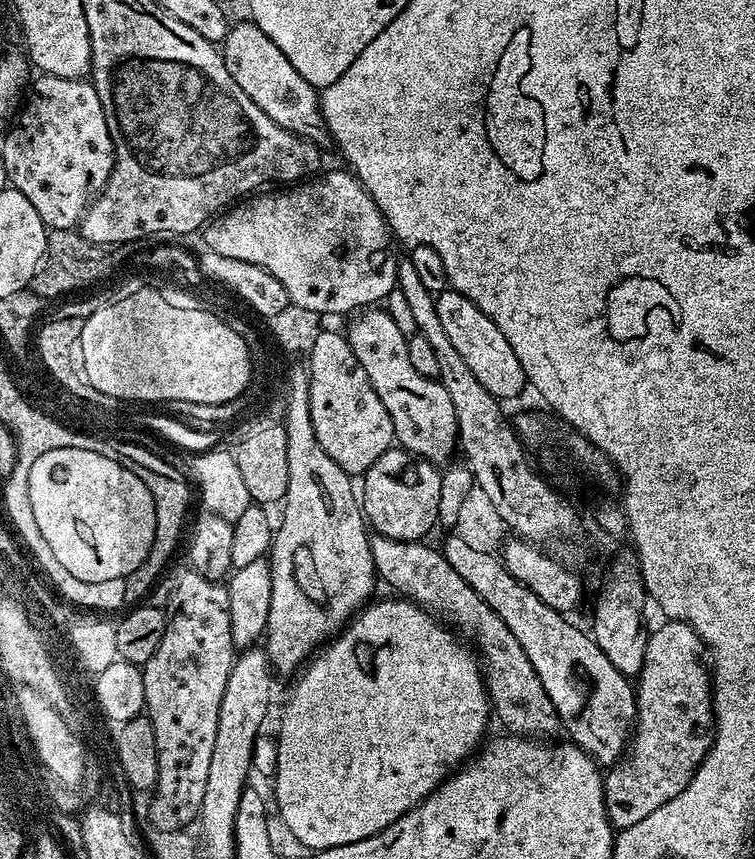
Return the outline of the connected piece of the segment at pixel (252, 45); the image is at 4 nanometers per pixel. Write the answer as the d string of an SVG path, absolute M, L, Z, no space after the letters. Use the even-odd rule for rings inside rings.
M244 18L241 24L233 23L228 29L226 38L222 41L222 55L226 70L230 70L230 78L238 82L242 94L266 114L278 126L282 126L288 132L301 136L303 140L309 140L311 144L324 146L329 143L328 130L324 126L324 115L320 112L320 97L317 89L313 88L294 66L290 66L290 58L262 34L262 30L251 19Z

